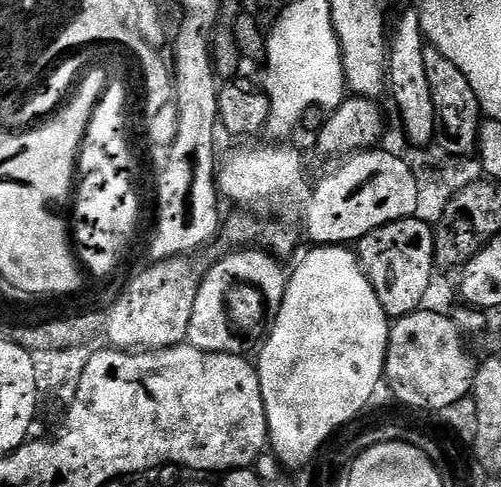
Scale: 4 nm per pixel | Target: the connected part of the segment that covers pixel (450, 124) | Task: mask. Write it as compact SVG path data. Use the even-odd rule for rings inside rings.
M425 44L422 60L426 62L426 76L430 82L430 95L434 95L434 115L436 116L437 146L445 149L448 157L470 157L477 152L480 140L482 114L480 104L474 95L474 87L466 83L466 75L454 67L442 51L434 46Z

